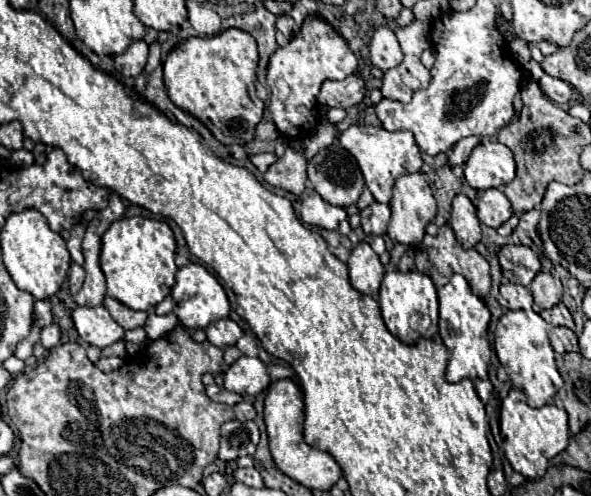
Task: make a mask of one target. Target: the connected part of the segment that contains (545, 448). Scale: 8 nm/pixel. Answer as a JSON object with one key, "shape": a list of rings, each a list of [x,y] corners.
{"shape":[[[515,388],[501,401],[499,422],[500,427],[490,427],[497,445],[505,453],[513,470],[521,472],[529,480],[541,478],[545,474],[549,460],[567,448],[571,437],[565,410],[557,408],[555,404],[531,408],[525,394]]]}

